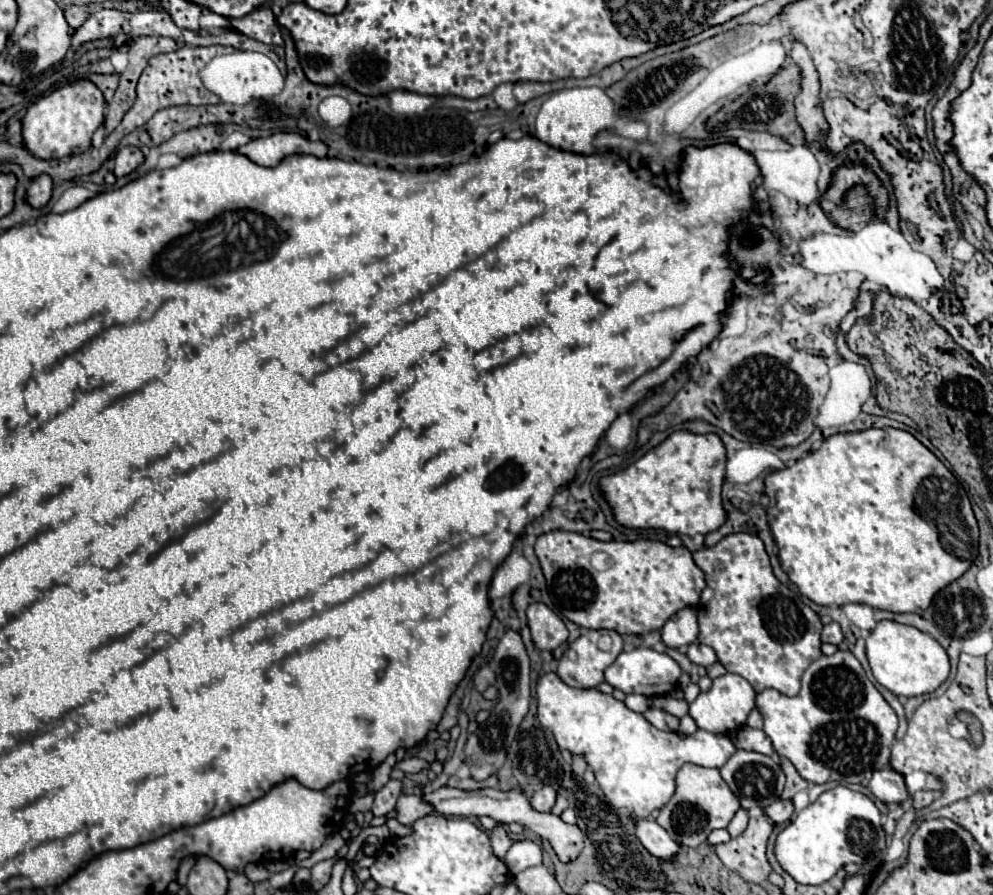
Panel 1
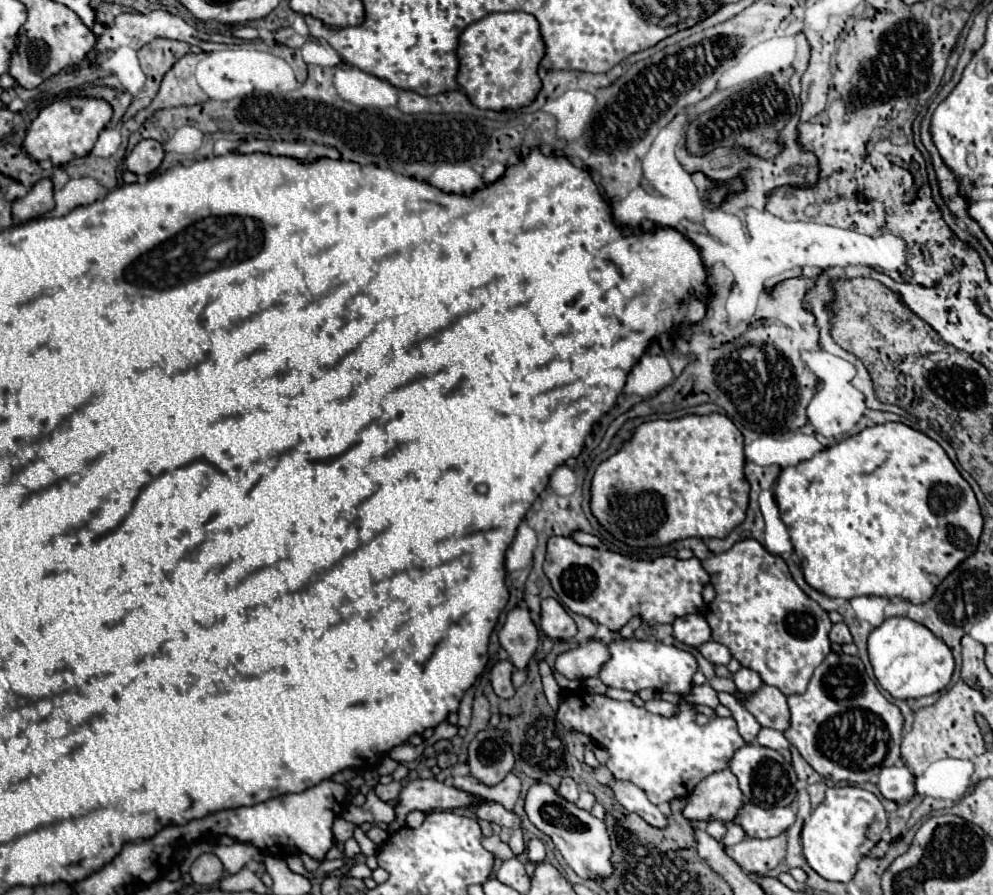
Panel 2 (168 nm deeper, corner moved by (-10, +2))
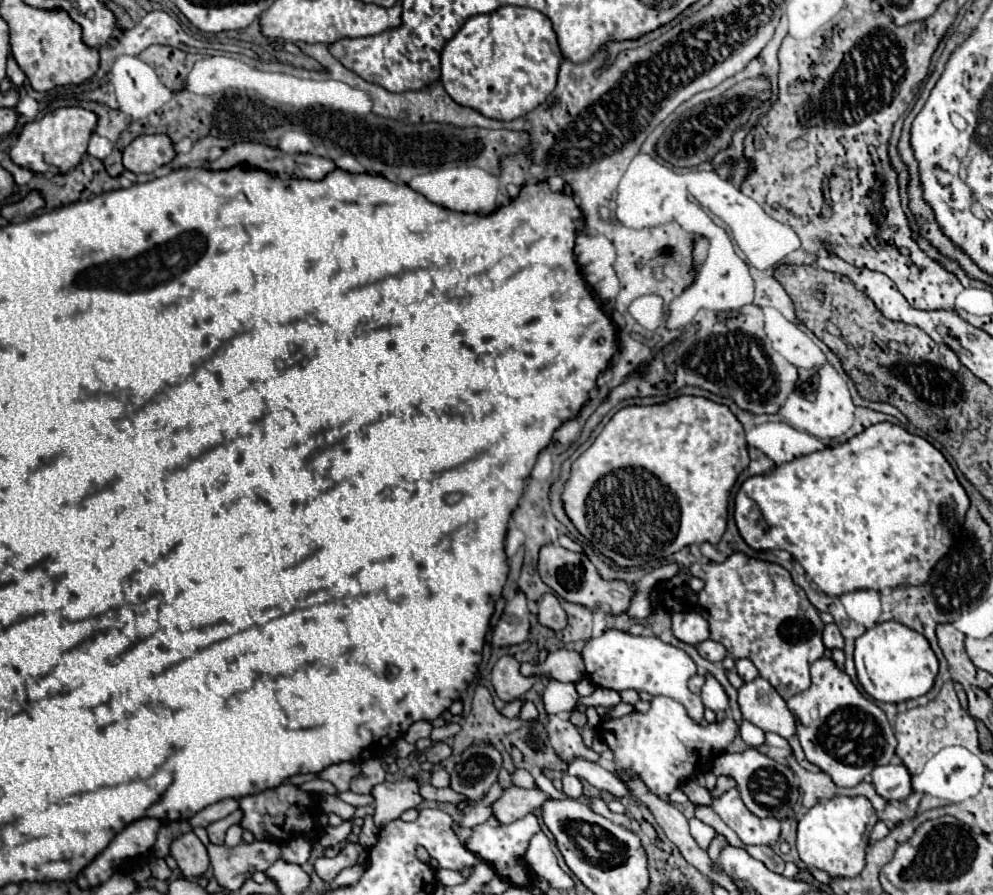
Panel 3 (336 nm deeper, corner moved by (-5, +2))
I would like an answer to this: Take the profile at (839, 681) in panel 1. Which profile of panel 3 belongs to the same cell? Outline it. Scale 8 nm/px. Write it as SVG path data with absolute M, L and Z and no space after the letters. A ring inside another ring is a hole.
M826 657L818 659L810 667L810 675L812 675L812 685L806 691L788 699L788 709L796 719L796 737L800 739L806 759L812 765L828 773L838 787L854 787L872 773L872 769L876 767L876 755L878 755L878 765L890 763L896 749L894 731L886 719L886 713L872 699L864 697L862 691L852 683L848 673L842 667L838 667L832 659Z

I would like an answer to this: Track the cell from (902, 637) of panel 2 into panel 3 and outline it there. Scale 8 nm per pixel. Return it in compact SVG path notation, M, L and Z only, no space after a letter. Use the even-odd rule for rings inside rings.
M898 621L878 623L860 635L856 639L854 663L864 691L882 703L902 703L926 695L938 675L938 659L926 637Z

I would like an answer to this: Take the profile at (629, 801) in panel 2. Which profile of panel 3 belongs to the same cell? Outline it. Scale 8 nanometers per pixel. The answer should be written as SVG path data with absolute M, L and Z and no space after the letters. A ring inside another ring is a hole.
M572 761L568 763L568 771L570 775L578 775L582 779L586 779L590 785L594 785L596 789L622 799L622 797L630 797L628 787L610 771L606 771L604 767L600 767L598 763L590 763L590 761Z

